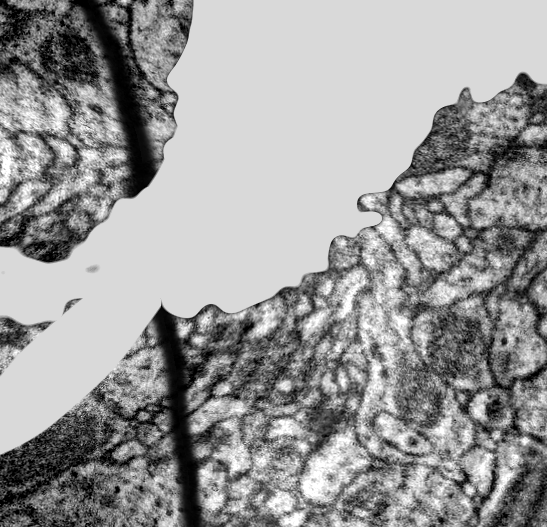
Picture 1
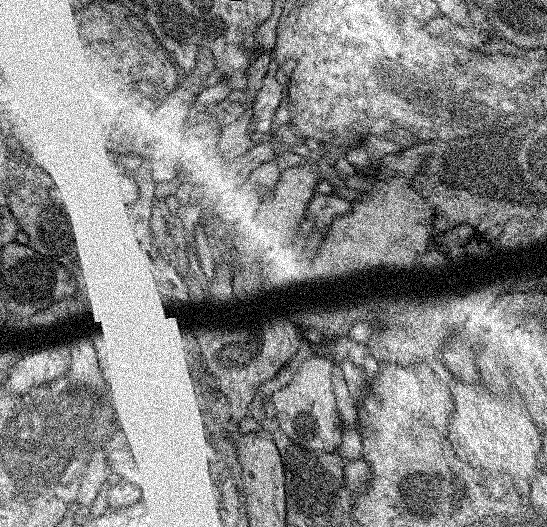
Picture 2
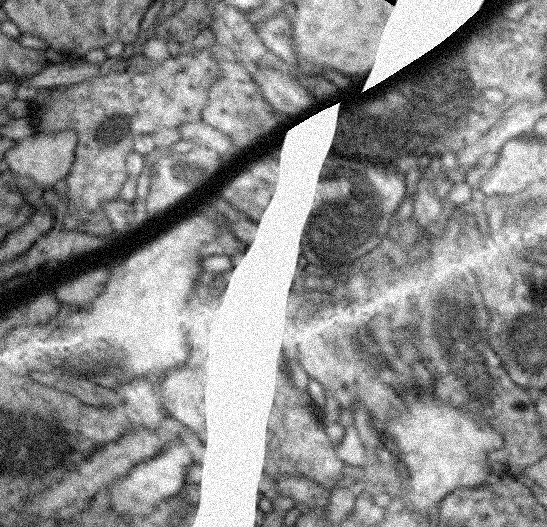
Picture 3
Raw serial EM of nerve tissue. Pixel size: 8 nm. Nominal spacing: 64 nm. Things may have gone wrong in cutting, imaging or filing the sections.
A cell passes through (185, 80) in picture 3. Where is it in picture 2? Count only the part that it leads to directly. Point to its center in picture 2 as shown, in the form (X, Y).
(429, 494)

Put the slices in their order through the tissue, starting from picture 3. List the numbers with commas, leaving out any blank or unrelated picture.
3, 1, 2

